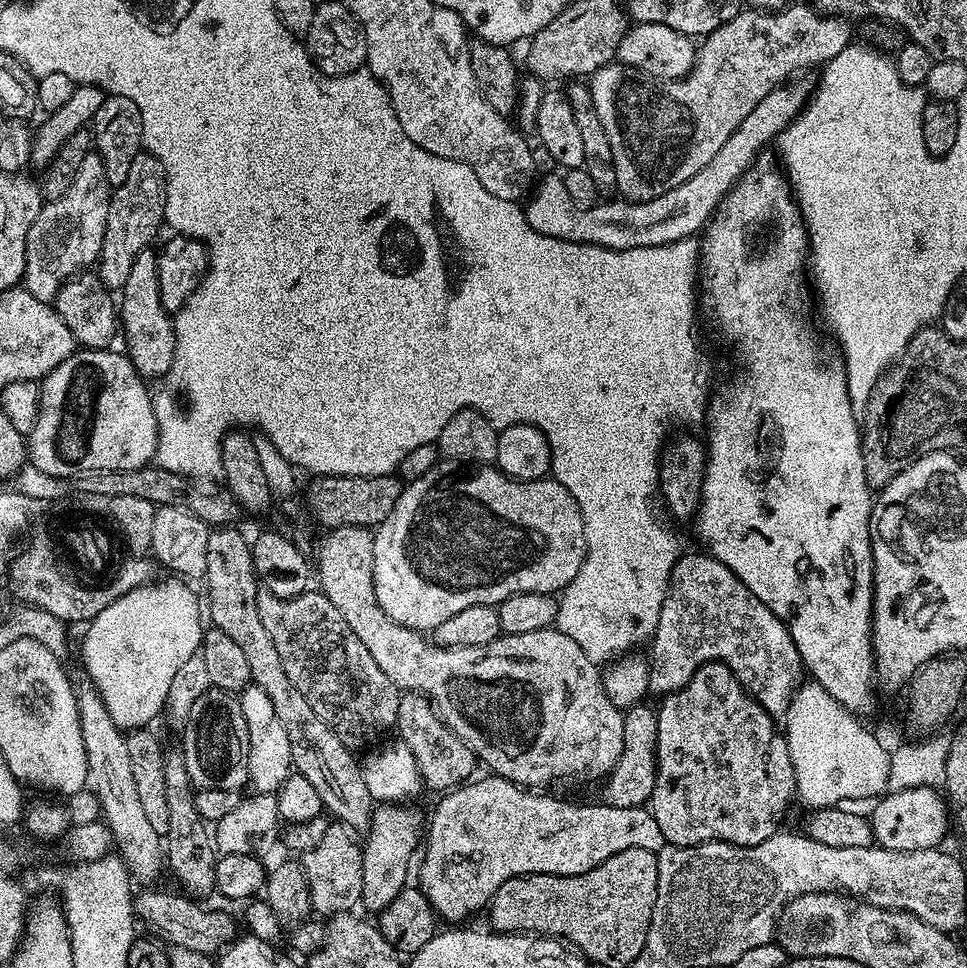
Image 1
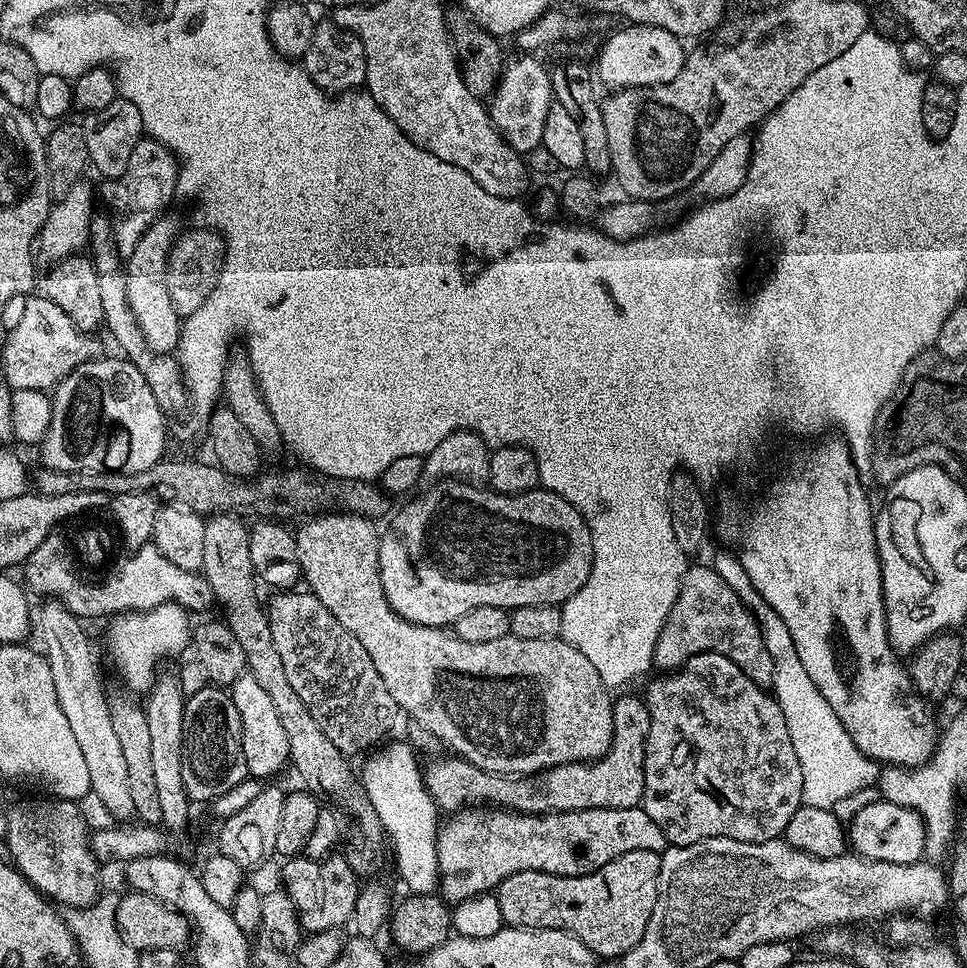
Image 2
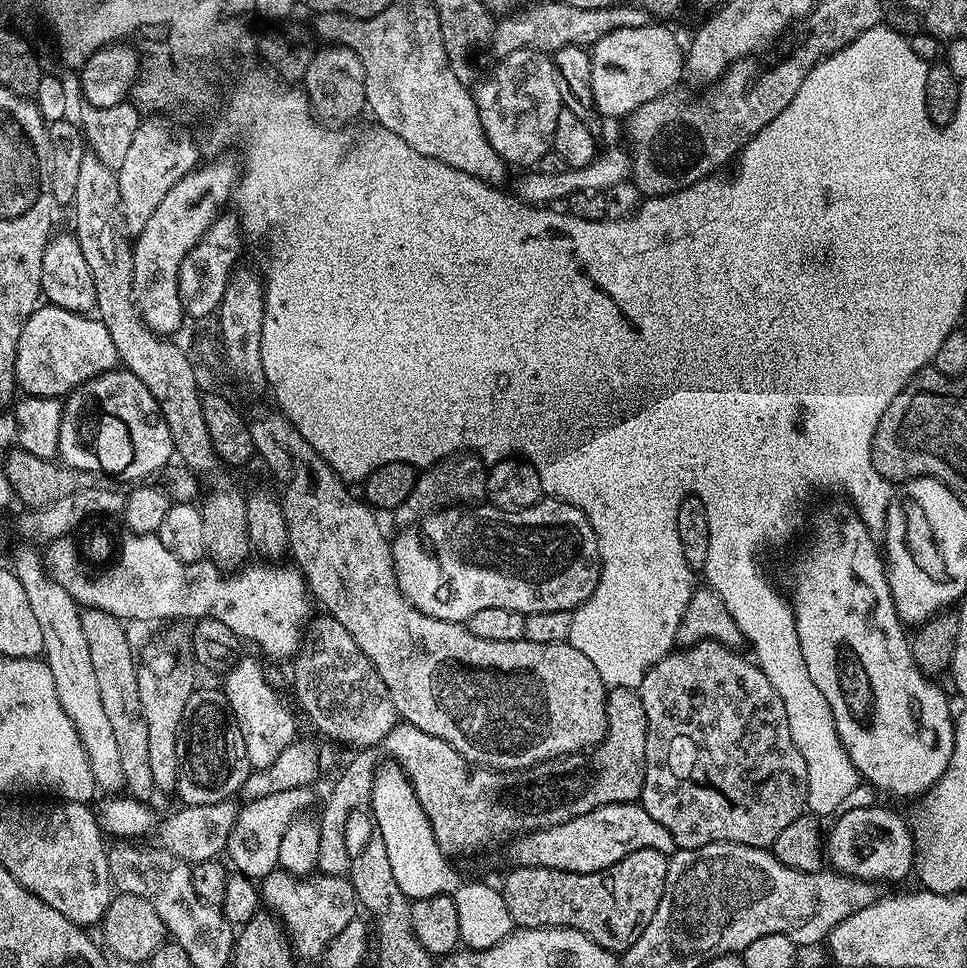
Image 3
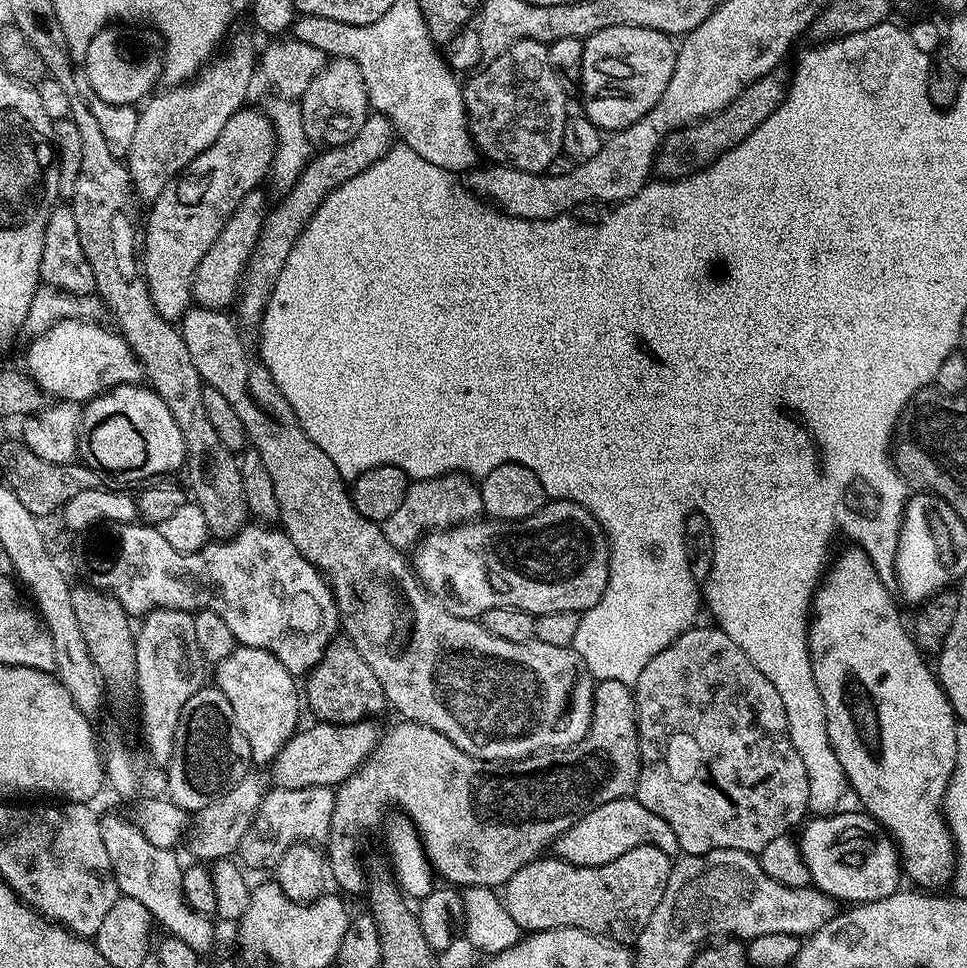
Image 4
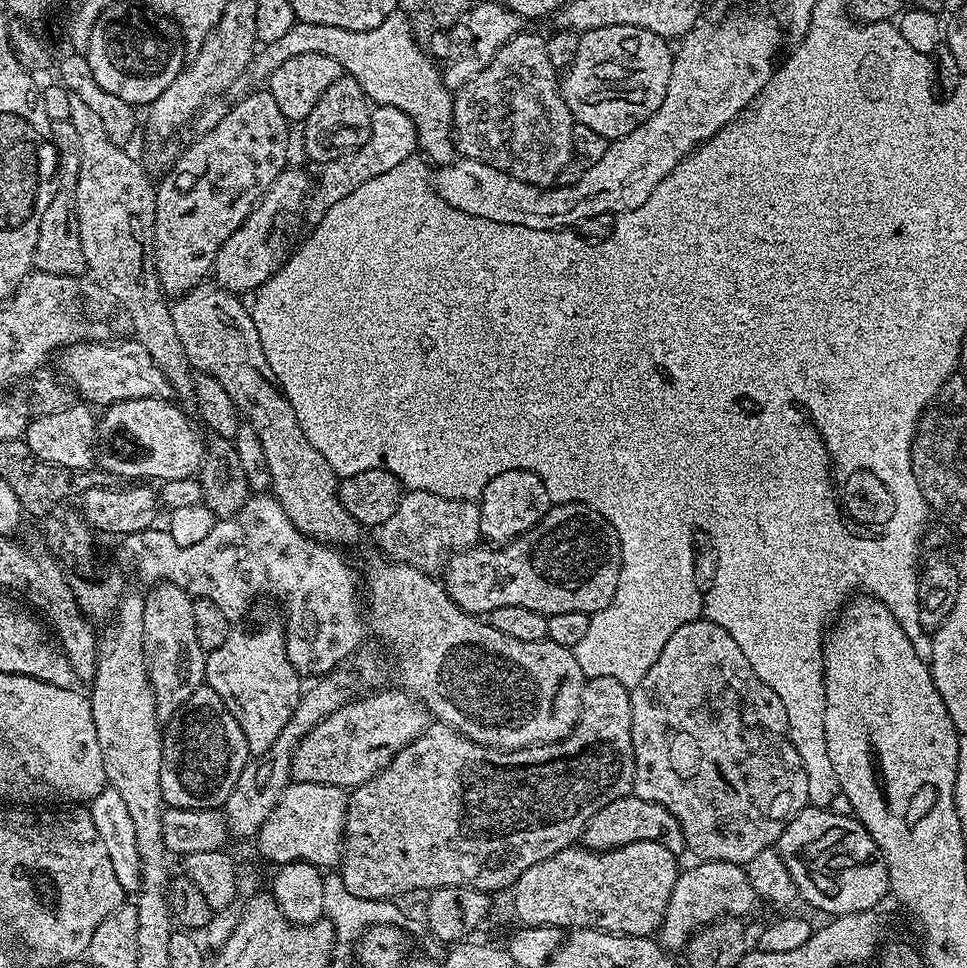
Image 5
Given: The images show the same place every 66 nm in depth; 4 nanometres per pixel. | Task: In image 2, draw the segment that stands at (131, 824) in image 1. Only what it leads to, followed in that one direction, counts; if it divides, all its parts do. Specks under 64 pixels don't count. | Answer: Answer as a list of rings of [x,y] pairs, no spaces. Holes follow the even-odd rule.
[[[51,598],[45,599],[38,616],[40,636],[44,639],[42,651],[48,657],[50,672],[54,674],[55,689],[58,690],[58,704],[66,722],[70,722],[70,731],[74,734],[82,750],[82,759],[90,770],[91,792],[102,798],[117,821],[124,822],[134,813],[134,798],[130,798],[130,785],[126,771],[126,758],[114,731],[108,705],[109,693],[104,692],[104,680],[100,677],[100,668],[96,665],[96,656],[92,653],[92,644],[84,633],[85,625],[64,604]]]

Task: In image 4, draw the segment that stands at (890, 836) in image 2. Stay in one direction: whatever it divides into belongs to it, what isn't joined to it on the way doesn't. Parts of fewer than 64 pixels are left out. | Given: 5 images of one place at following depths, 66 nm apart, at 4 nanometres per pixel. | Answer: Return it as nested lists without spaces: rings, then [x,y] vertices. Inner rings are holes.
[[[861,810],[813,815],[811,819],[799,829],[799,855],[809,870],[811,883],[820,891],[837,902],[848,900],[844,902],[854,905],[886,898],[901,887],[898,845],[874,817]]]

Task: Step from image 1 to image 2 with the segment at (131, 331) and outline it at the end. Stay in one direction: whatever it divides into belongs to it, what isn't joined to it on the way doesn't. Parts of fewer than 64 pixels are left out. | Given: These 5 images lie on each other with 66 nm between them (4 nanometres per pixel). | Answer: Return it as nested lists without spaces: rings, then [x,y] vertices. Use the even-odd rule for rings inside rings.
[[[165,214],[152,223],[138,238],[138,246],[134,246],[134,254],[126,257],[124,273],[126,274],[126,298],[130,302],[130,310],[134,310],[134,322],[138,322],[138,330],[142,332],[142,338],[146,338],[146,346],[150,346],[152,352],[175,353],[180,347],[180,325],[182,317],[178,310],[174,310],[174,305],[170,302],[170,290],[166,290],[166,270],[168,269],[168,259],[170,250],[176,244],[178,229],[170,218]]]

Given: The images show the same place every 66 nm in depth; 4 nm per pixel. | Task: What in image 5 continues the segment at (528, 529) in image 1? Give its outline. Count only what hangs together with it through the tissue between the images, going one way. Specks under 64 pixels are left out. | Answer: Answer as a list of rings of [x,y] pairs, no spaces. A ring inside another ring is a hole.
[[[558,504],[531,528],[526,534],[522,534],[517,540],[511,540],[503,546],[473,546],[464,549],[448,557],[446,567],[443,569],[442,583],[448,591],[448,596],[458,605],[462,611],[473,614],[487,614],[498,610],[498,606],[526,606],[526,610],[541,612],[546,617],[554,614],[566,614],[570,610],[593,613],[610,606],[610,598],[614,598],[614,590],[618,590],[618,574],[620,573],[620,543],[616,537],[616,531],[604,522],[604,519],[584,504]]]

